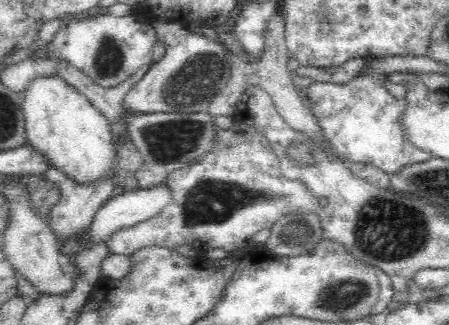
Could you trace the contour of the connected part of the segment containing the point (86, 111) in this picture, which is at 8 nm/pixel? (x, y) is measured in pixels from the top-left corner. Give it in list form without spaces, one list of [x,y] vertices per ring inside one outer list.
[[[44,72],[32,76],[21,91],[29,144],[45,152],[57,168],[75,180],[95,180],[108,171],[112,147],[108,145],[107,118],[61,75]]]

